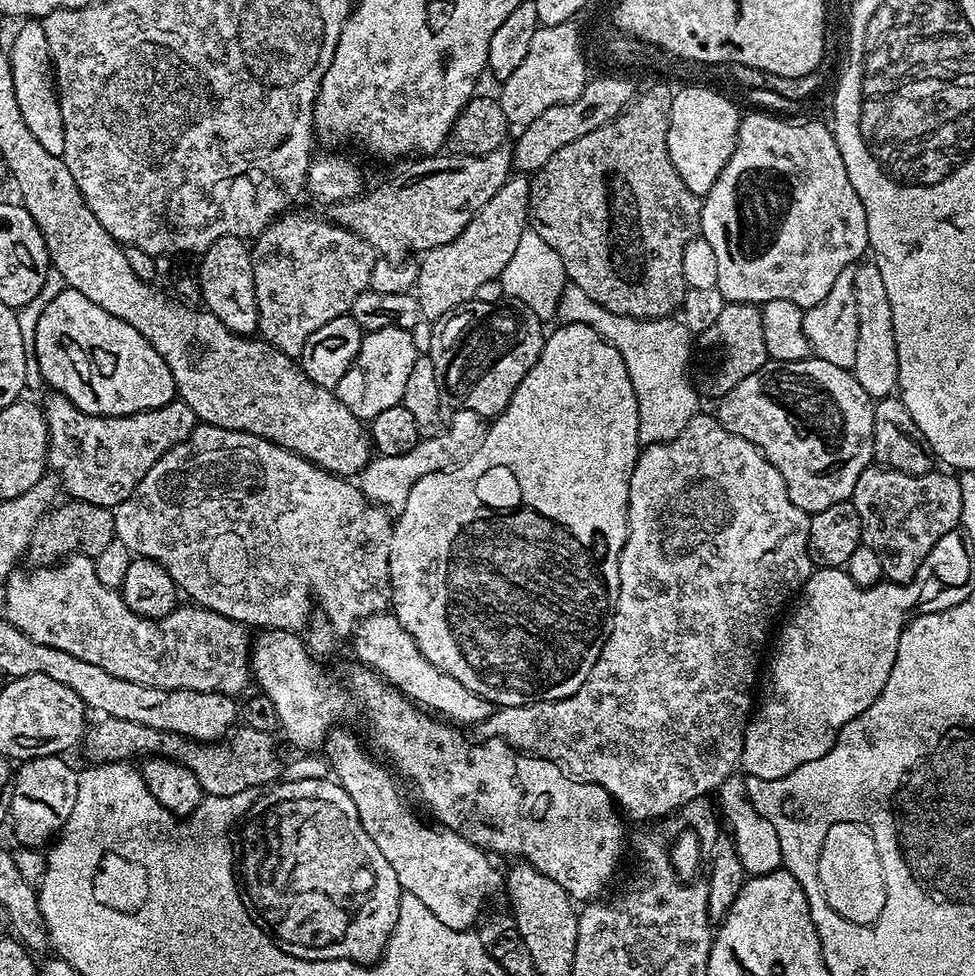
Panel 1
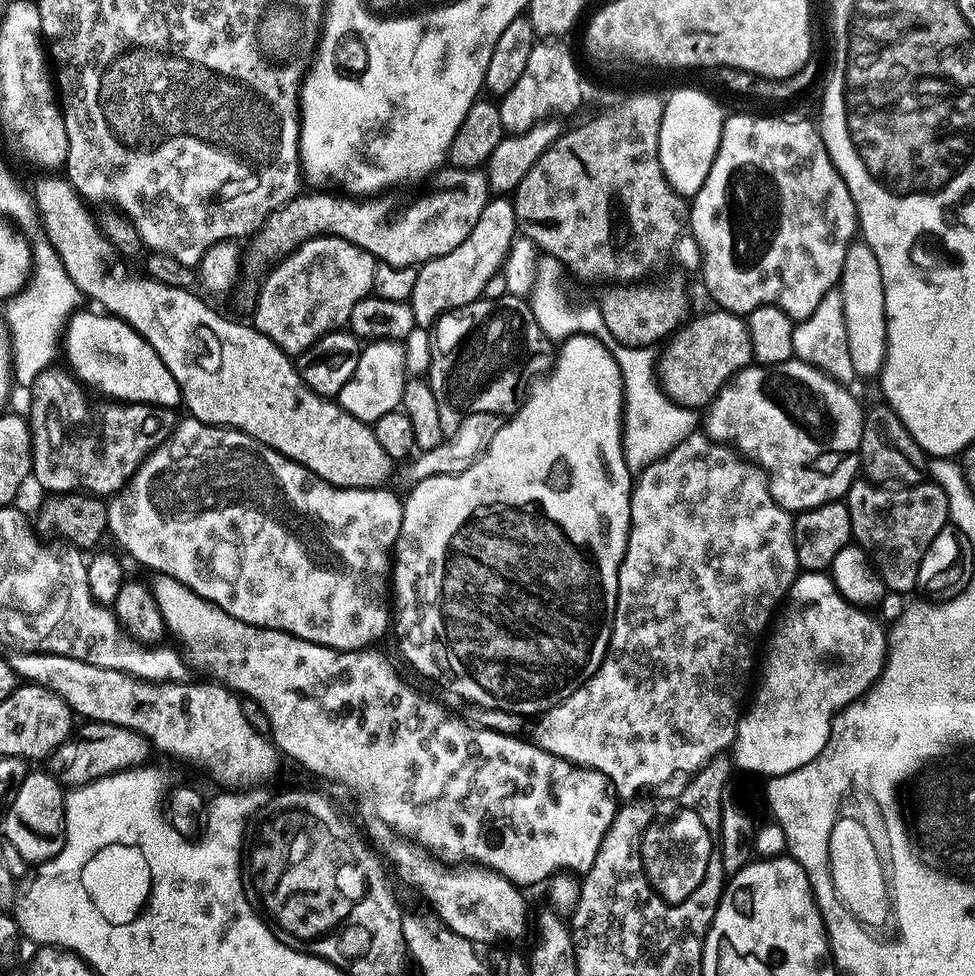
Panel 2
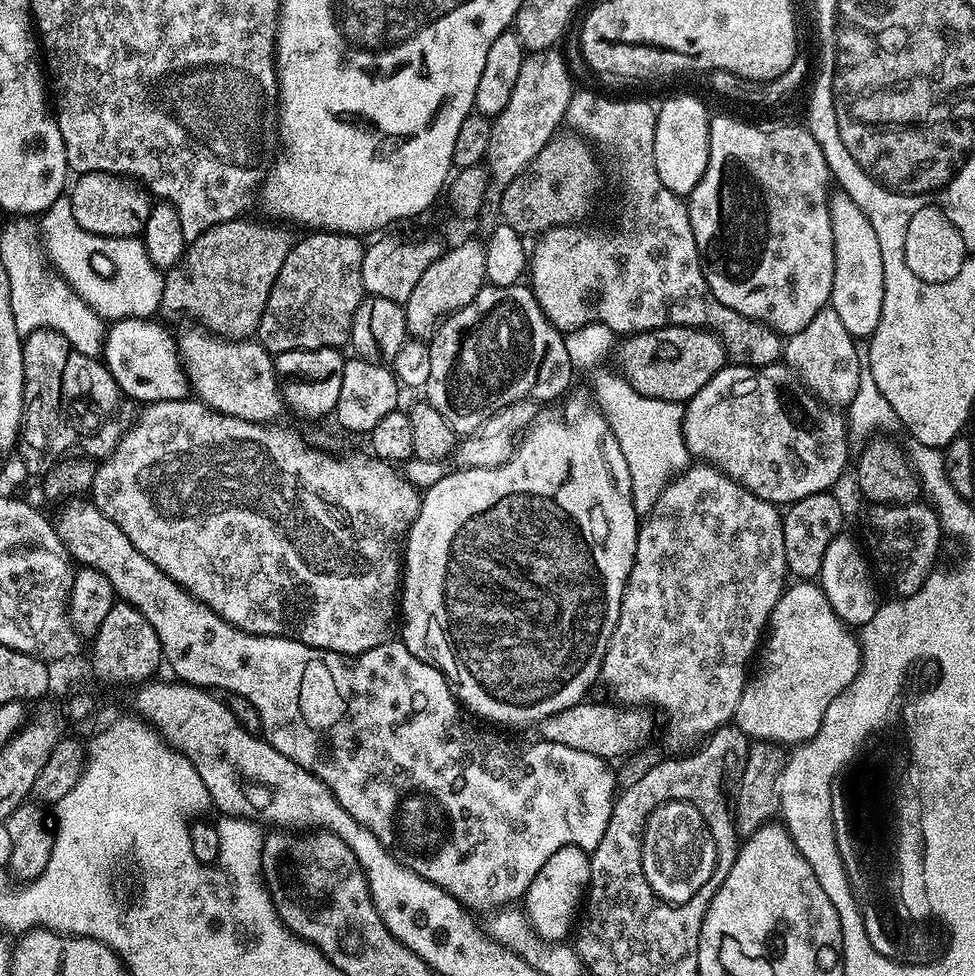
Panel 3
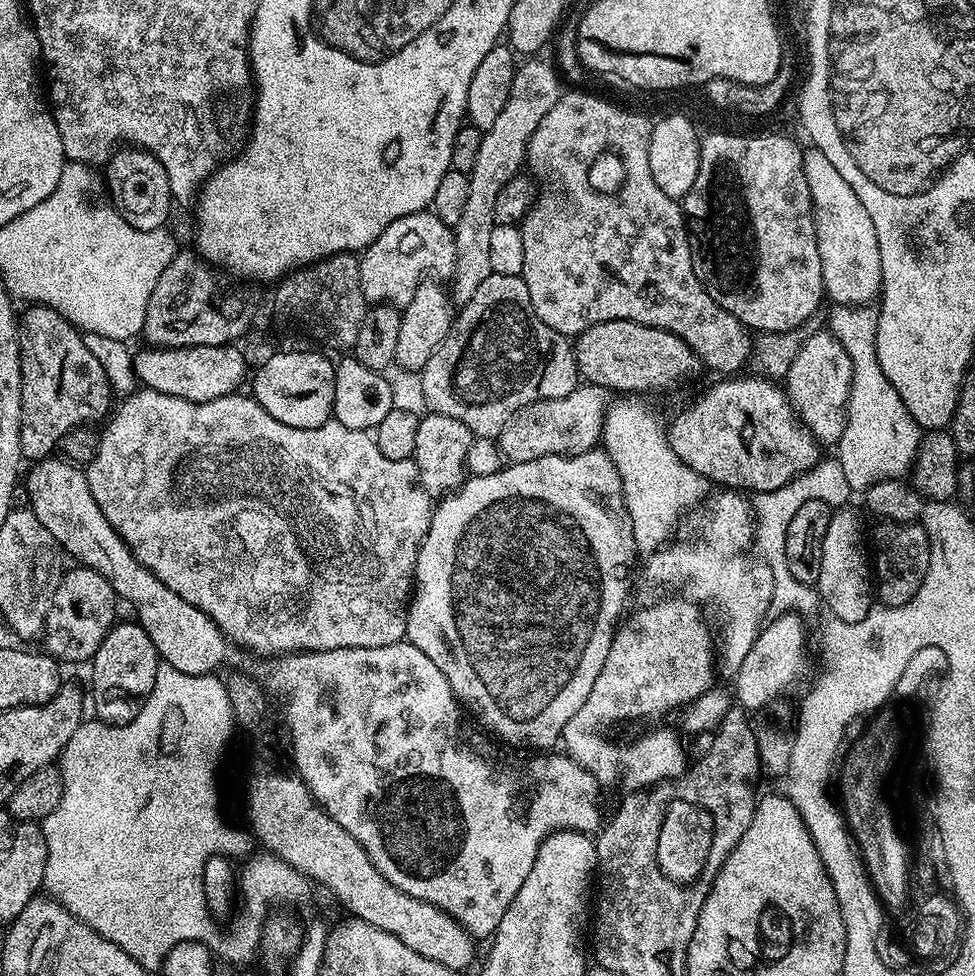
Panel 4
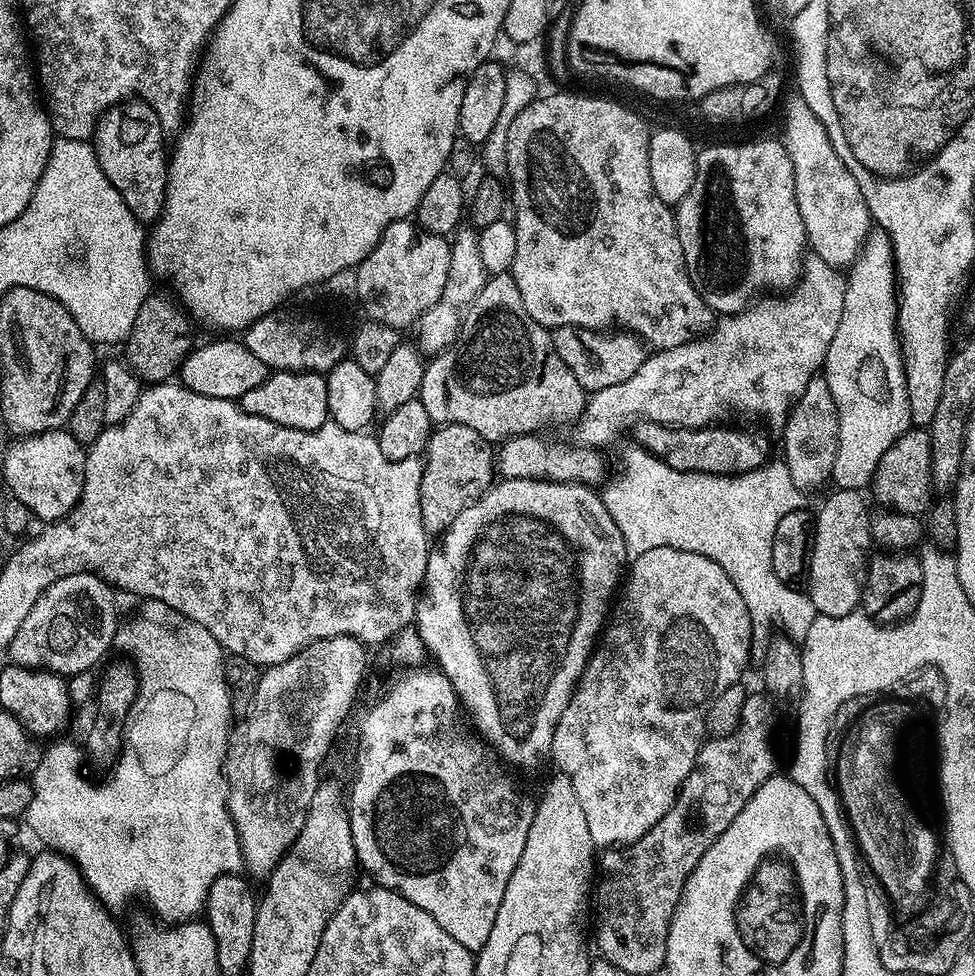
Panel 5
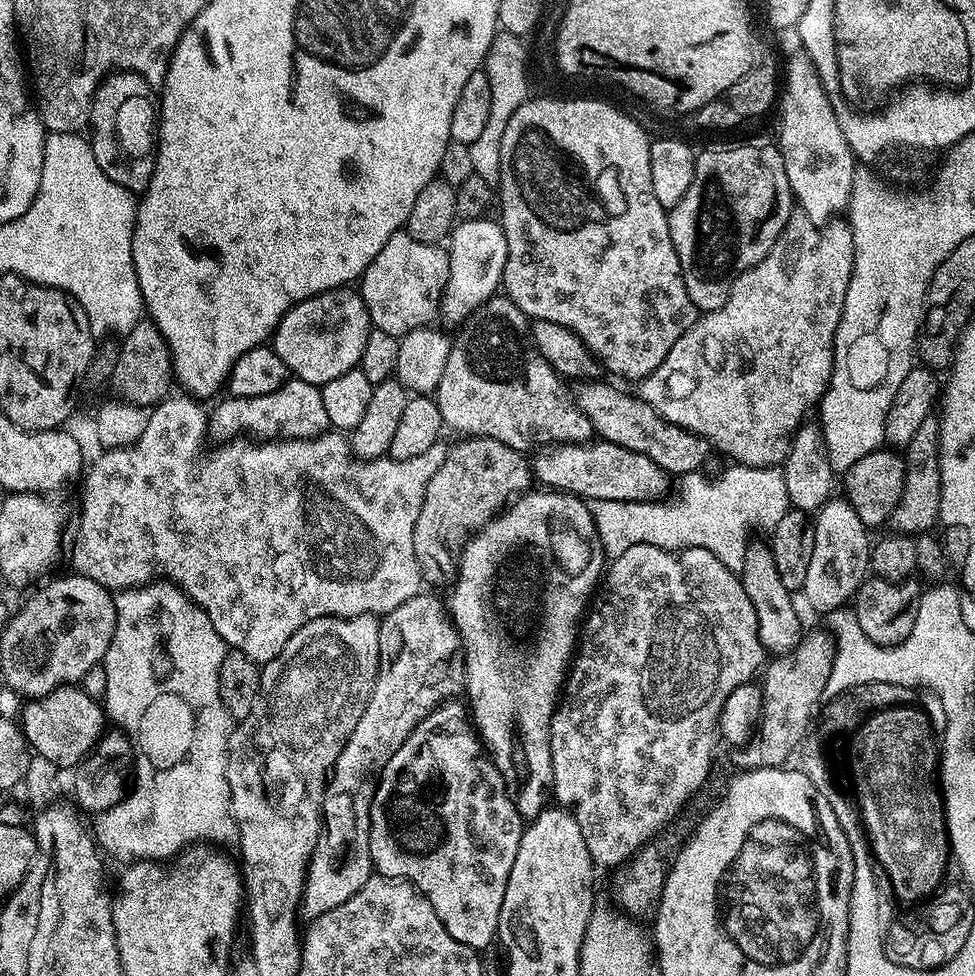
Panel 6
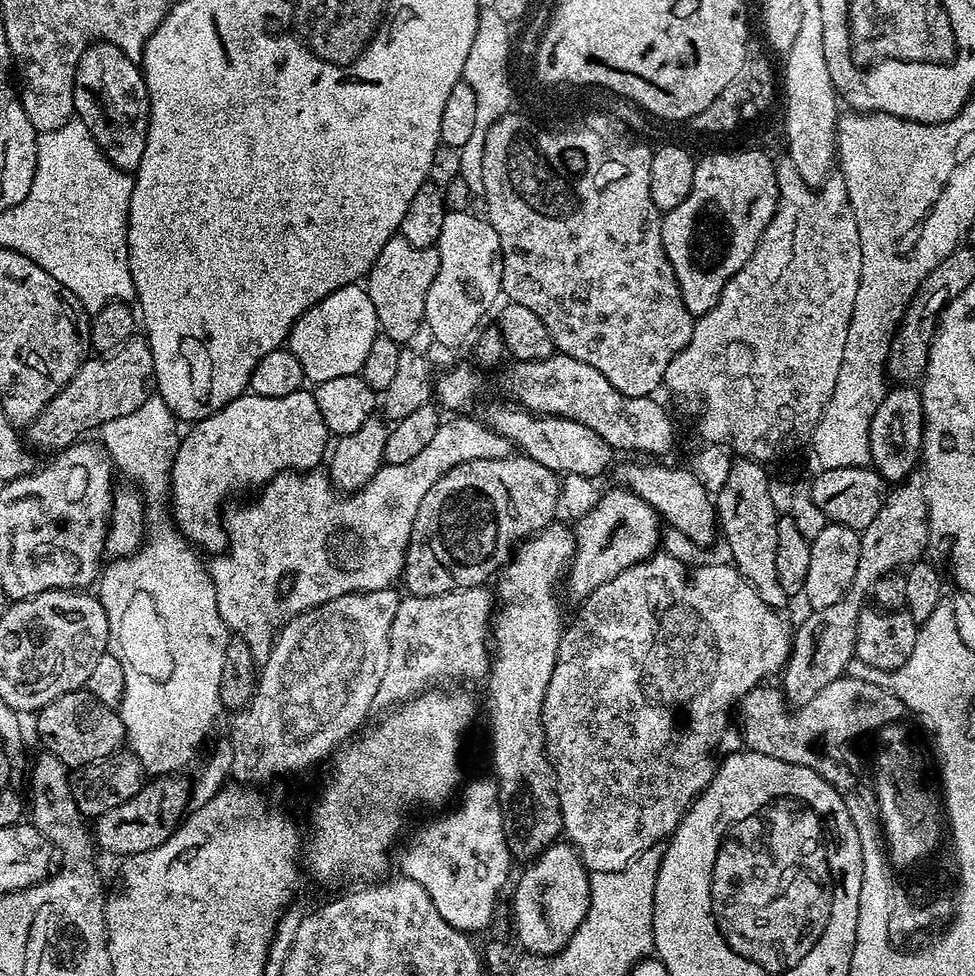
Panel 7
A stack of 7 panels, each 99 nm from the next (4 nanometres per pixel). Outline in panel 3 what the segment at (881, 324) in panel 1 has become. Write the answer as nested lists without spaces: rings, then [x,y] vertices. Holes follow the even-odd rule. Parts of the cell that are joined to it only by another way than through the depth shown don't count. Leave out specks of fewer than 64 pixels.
[[[842,190],[829,195],[830,230],[834,230],[834,286],[830,306],[838,318],[842,318],[842,326],[854,338],[871,338],[878,326],[878,318],[882,318],[882,298],[884,297],[884,275],[882,274],[882,250],[878,246],[878,234],[874,234],[874,226],[862,214],[858,202]]]

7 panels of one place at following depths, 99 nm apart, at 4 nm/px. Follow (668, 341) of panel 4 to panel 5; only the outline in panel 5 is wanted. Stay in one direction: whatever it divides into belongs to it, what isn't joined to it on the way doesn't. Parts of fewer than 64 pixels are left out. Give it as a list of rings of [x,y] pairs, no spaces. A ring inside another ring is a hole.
[[[564,326],[553,329],[552,341],[562,362],[569,366],[574,378],[578,378],[578,382],[588,394],[606,390],[606,386],[614,386],[617,382],[626,382],[626,378],[637,373],[642,362],[650,355],[644,341],[627,330]]]

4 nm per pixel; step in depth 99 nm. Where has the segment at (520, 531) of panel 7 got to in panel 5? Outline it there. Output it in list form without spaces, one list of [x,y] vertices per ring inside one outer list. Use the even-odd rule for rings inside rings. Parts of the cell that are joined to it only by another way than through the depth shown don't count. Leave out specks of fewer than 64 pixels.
[[[461,424],[439,425],[428,443],[420,487],[424,528],[430,534],[443,534],[464,508],[492,487],[496,471],[493,445],[478,430]]]

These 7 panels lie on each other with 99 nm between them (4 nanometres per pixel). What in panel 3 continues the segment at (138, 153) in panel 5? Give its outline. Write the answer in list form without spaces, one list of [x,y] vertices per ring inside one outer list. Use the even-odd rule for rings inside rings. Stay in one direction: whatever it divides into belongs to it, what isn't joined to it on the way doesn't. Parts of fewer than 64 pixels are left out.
[[[90,172],[77,180],[80,181],[76,185],[71,185],[70,199],[74,222],[78,222],[82,230],[99,236],[139,237],[143,233],[153,205],[149,193],[139,183],[108,172]]]

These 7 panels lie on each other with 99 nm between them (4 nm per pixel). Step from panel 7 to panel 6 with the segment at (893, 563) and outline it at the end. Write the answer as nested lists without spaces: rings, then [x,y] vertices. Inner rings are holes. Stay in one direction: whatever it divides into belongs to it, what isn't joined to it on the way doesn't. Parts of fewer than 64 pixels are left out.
[[[930,414],[926,418],[922,418],[922,426],[918,426],[918,430],[914,434],[914,438],[910,438],[910,442],[906,446],[903,453],[904,469],[906,470],[906,478],[904,479],[904,489],[902,490],[902,498],[898,502],[898,506],[894,506],[892,511],[891,527],[900,534],[919,534],[927,533],[929,530],[937,527],[940,518],[940,499],[942,498],[942,474],[940,473],[940,418],[939,415]],[[821,630],[821,632],[812,632],[809,634],[809,636],[808,633],[801,635],[798,646],[796,647],[796,649],[794,649],[794,651],[787,652],[784,656],[778,656],[767,661],[766,667],[763,669],[762,672],[762,677],[764,676],[764,680],[761,679],[759,681],[760,693],[762,694],[762,710],[760,711],[760,722],[756,729],[755,736],[753,736],[747,744],[737,747],[735,751],[733,751],[736,753],[733,754],[732,760],[734,763],[737,764],[737,769],[747,770],[750,768],[778,768],[787,765],[789,761],[791,761],[788,759],[791,758],[792,751],[794,751],[795,748],[803,742],[804,735],[806,735],[808,732],[808,727],[810,727],[811,724],[814,724],[814,717],[817,715],[818,709],[821,707],[822,701],[825,699],[824,691],[826,690],[826,682],[830,680],[830,666],[834,664],[835,653],[836,649],[834,647],[833,641],[830,639],[829,633],[827,631]]]

